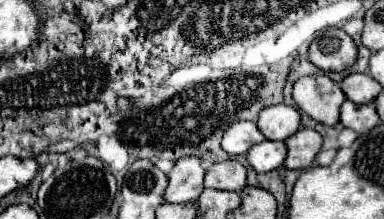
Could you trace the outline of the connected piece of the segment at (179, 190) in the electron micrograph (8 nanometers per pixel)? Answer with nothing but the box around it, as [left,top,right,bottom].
[165,157,205,203]

